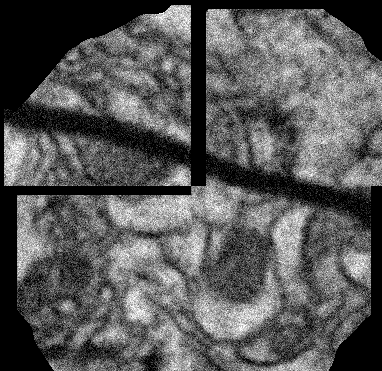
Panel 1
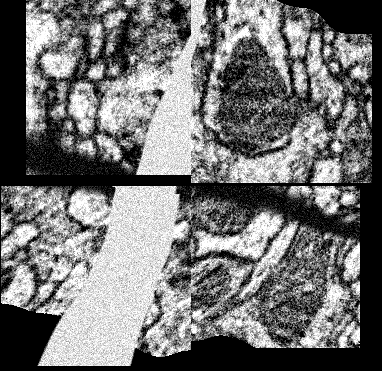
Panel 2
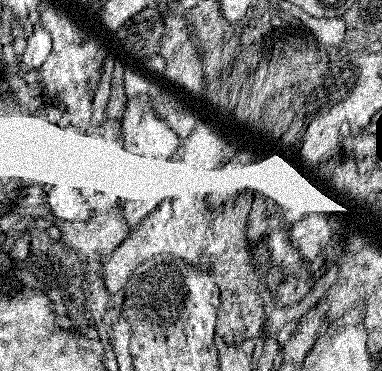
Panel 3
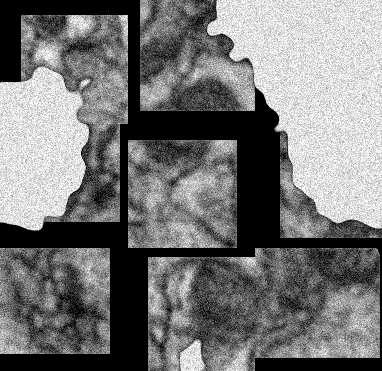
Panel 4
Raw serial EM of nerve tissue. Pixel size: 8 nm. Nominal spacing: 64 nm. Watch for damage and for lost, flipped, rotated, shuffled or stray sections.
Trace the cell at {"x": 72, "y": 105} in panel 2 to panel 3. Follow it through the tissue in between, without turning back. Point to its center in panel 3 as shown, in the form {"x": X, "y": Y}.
{"x": 308, "y": 232}

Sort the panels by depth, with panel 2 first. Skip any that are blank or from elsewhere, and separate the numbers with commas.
2, 4, 1, 3

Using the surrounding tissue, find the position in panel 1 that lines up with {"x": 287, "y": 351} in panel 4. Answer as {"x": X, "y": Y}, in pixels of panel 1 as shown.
{"x": 13, "y": 159}

